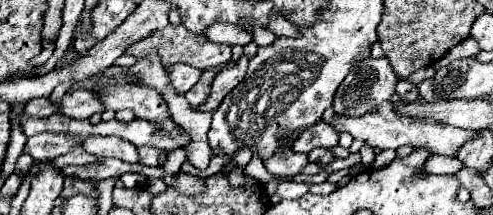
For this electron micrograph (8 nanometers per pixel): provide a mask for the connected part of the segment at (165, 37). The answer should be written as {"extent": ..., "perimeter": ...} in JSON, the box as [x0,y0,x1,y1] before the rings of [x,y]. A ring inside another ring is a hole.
{"extent":[126,25,232,69],"perimeter":[[[166,25],[164,29],[154,31],[148,39],[142,39],[142,41],[138,41],[132,47],[126,49],[126,53],[132,53],[138,59],[144,57],[144,53],[148,53],[148,51],[160,53],[160,59],[162,59],[166,69],[170,69],[174,63],[188,63],[188,65],[198,67],[198,69],[214,69],[214,67],[224,67],[232,57],[232,47],[230,45],[212,43],[204,35],[190,33],[184,25]]]}

